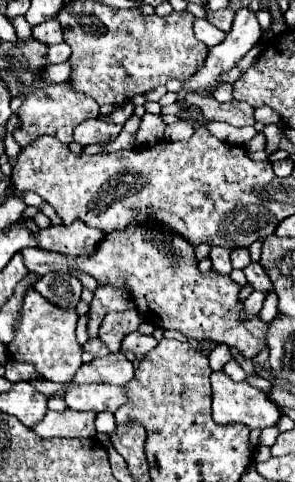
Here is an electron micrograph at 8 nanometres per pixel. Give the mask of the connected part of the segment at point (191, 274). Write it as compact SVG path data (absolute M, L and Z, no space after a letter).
M159 221L131 223L125 229L111 231L99 241L99 245L91 255L73 257L73 255L61 255L57 251L43 251L39 247L27 247L23 249L23 261L27 269L35 271L37 275L47 275L53 271L59 273L81 271L95 277L97 285L125 287L125 291L131 295L135 309L143 315L143 319L159 329L177 329L187 339L197 339L197 341L213 339L217 343L225 343L229 347L235 347L243 359L253 359L259 351L267 349L267 329L271 323L265 323L259 315L243 319L245 309L243 309L243 301L239 299L241 287L229 275L221 275L213 269L199 271L195 247L187 239L183 239L183 235L173 233L167 225L161 225Z

